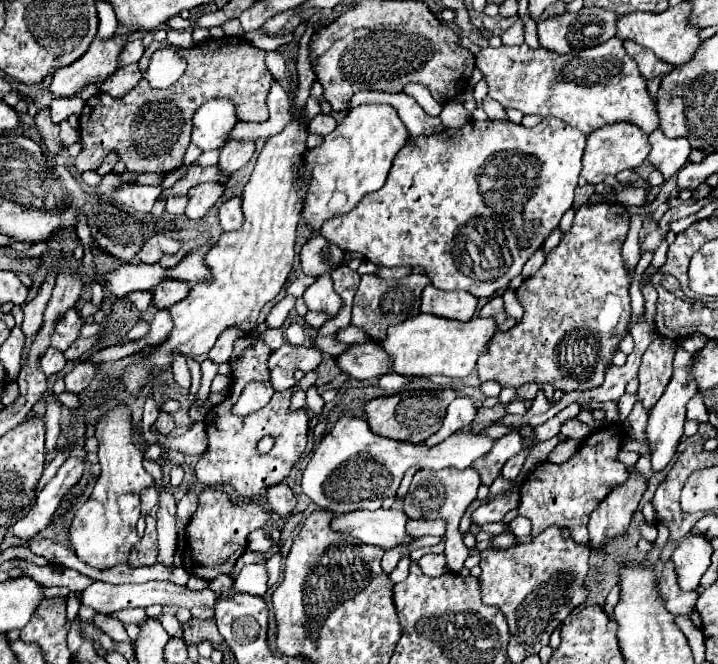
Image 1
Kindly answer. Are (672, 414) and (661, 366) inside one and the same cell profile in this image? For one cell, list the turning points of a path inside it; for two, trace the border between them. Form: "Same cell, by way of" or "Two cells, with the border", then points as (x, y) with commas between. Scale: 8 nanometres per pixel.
Two cells, with the border (648, 413), (661, 399), (667, 384), (670, 382), (676, 346)

